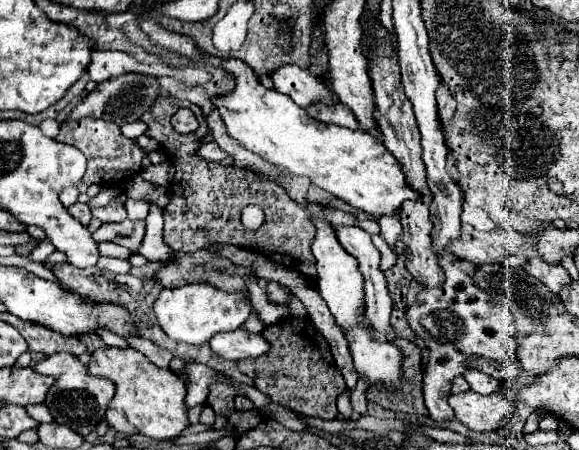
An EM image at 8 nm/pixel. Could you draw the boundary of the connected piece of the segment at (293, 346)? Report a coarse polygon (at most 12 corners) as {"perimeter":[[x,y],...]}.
{"perimeter":[[310,320],[268,326],[238,368],[276,404],[334,420],[346,390]]}

